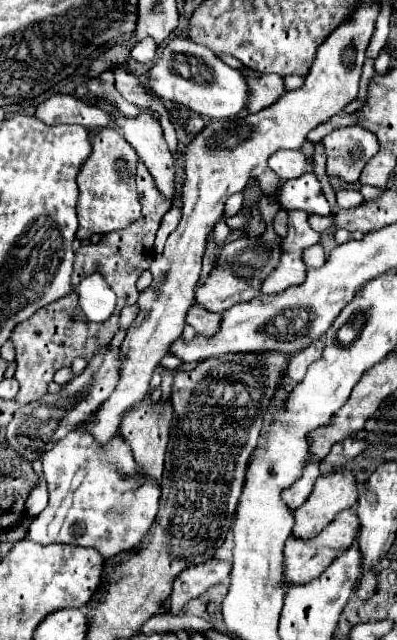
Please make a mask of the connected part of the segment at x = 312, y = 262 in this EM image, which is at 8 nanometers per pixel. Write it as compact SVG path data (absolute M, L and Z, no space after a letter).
M321 244L303 250L303 262L307 264L307 268L319 268L319 264L321 264L323 260L325 260L325 254L323 254Z

